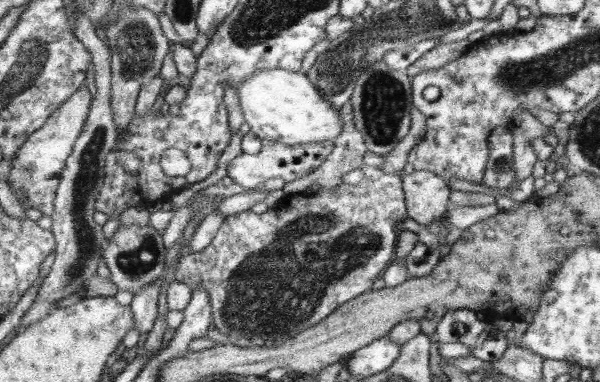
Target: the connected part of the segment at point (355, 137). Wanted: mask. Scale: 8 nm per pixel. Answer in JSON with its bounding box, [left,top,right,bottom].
[299,117,367,190]

